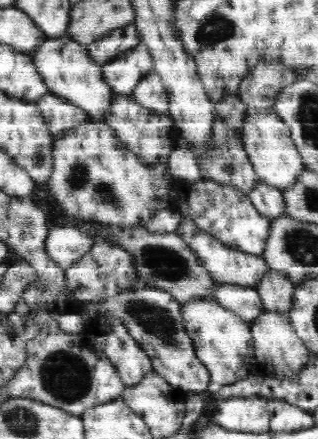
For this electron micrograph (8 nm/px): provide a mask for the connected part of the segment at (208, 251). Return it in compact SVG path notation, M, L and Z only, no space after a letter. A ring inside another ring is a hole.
M184 218L180 222L176 234L186 240L190 249L194 250L194 253L198 254L198 257L201 258L202 266L205 266L206 270L209 270L210 275L214 278L214 281L220 284L232 284L253 288L265 277L266 270L270 269L262 256L230 249L220 241L215 240L211 234L201 232L201 230L195 228L193 221L190 219Z

